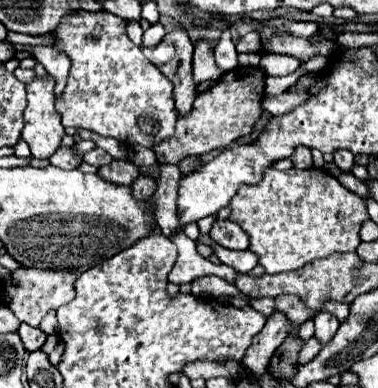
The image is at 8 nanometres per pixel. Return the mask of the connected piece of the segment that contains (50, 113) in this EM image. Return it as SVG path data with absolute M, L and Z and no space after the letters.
M53 77L35 79L27 85L27 109L25 127L21 137L27 141L31 155L37 159L49 159L61 145L65 129L59 121L59 113L53 107L55 93Z

